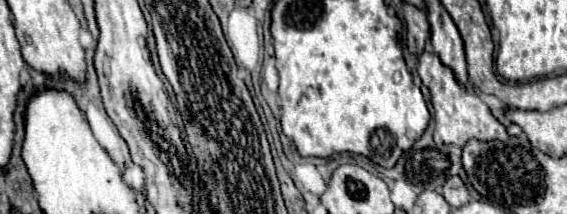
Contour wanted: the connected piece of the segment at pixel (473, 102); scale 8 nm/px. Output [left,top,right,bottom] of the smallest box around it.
[417,51,507,147]

